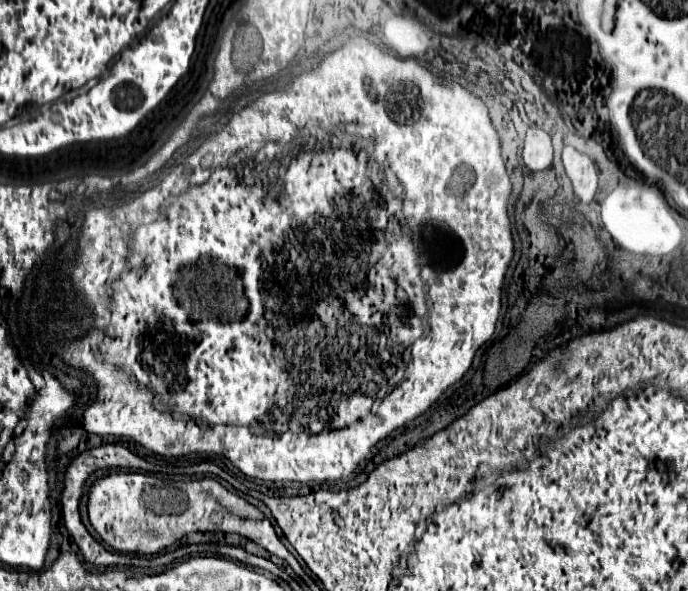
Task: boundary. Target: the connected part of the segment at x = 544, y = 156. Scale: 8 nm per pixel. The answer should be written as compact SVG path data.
M531 125L525 135L521 157L523 157L523 165L529 171L547 169L553 161L553 145L551 145L549 133L537 125Z

